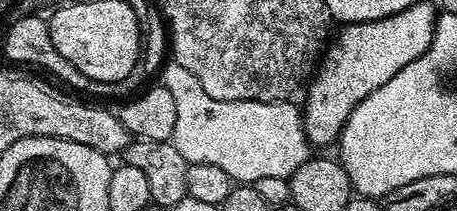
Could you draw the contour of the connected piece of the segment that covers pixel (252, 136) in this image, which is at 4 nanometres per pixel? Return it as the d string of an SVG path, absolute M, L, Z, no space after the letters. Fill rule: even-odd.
M173 63L163 64L160 70L160 83L172 91L172 99L176 99L176 131L173 135L174 146L180 155L184 155L187 163L213 163L228 175L235 183L253 183L256 179L264 179L266 173L266 149L258 149L258 101L217 101L200 87L196 75L185 67Z

